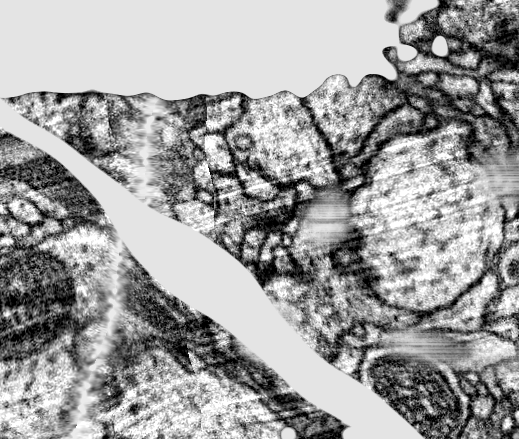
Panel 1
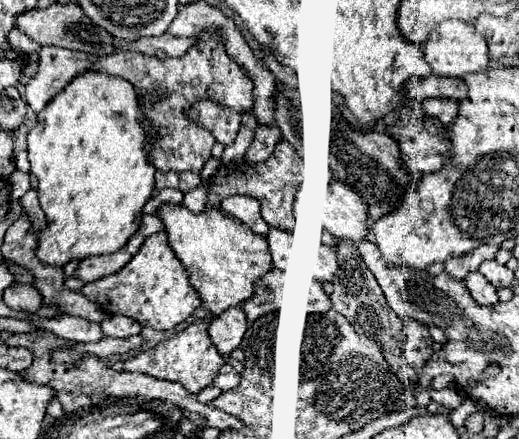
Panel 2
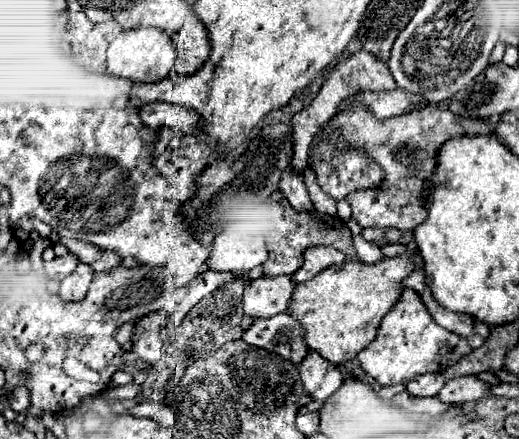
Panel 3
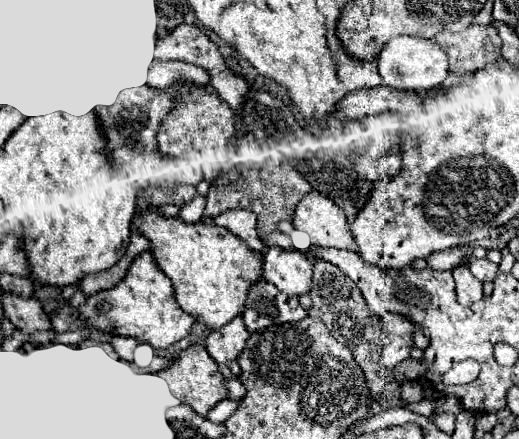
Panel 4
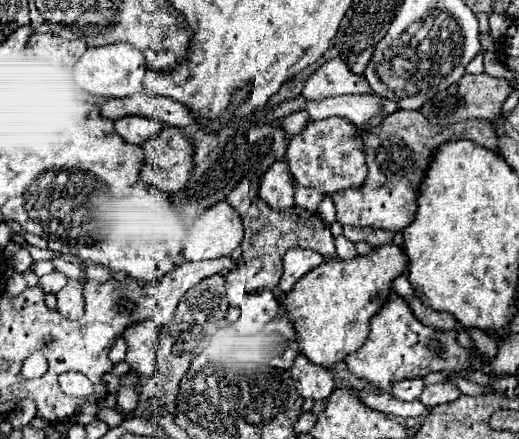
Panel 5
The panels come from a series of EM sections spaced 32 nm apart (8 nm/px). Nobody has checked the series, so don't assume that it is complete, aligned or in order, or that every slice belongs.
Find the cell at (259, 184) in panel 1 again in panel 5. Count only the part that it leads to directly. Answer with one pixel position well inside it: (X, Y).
(296, 263)

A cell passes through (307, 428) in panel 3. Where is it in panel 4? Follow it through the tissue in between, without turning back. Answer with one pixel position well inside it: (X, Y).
(236, 391)

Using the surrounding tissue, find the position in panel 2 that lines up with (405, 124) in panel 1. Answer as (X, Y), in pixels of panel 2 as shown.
(96, 262)

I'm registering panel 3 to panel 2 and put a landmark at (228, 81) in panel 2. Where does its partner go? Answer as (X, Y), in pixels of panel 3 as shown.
(331, 137)

